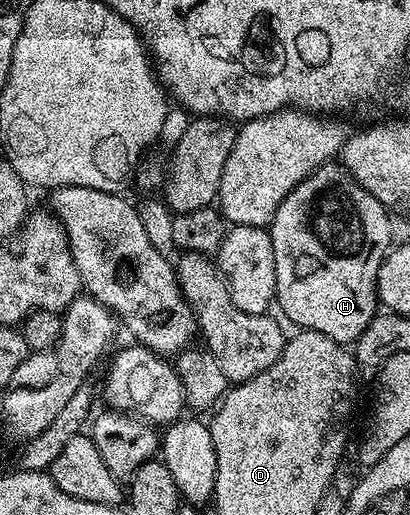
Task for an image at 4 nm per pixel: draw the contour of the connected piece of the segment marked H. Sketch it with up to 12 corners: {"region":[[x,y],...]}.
{"region":[[333,161],[267,230],[294,328],[356,344],[390,212]]}

